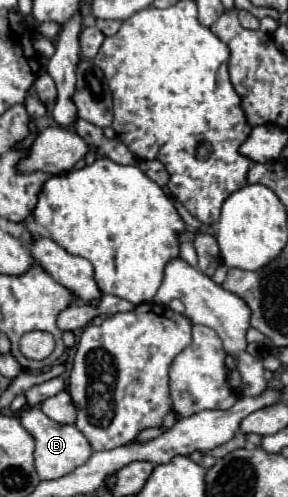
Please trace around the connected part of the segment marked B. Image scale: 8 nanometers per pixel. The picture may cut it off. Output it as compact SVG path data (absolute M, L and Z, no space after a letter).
M39 407L23 409L19 419L21 419L21 425L35 437L35 467L37 467L37 473L41 479L51 481L51 479L65 477L65 475L73 473L77 467L81 467L83 463L87 463L89 457L93 455L91 443L75 425L61 425L61 423L49 419Z

